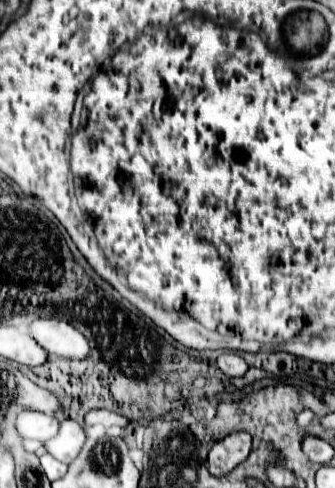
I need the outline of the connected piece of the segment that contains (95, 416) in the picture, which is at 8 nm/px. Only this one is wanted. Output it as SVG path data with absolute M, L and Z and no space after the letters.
M93 409L85 415L85 425L93 427L93 425L101 425L101 427L111 427L111 425L119 425L119 427L125 427L129 423L127 417L119 415L119 413L113 413L113 411L107 411L107 409Z

